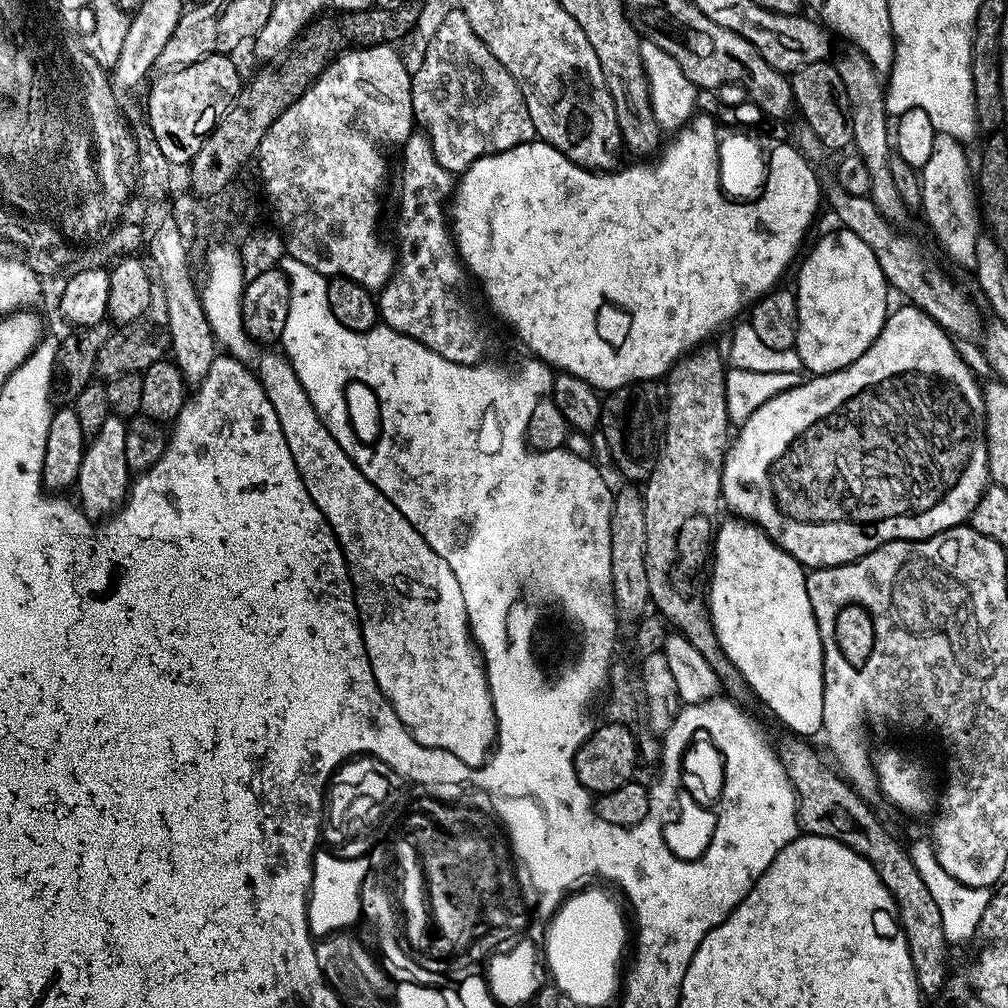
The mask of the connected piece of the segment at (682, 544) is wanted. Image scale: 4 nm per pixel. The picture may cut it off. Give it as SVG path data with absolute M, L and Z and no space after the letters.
M701 346L689 352L687 356L681 358L681 360L674 365L672 371L669 372L666 377L666 387L668 389L668 421L666 422L666 430L664 431L664 445L660 451L660 457L656 463L656 468L653 470L651 476L648 477L642 488L646 518L645 562L647 585L649 586L649 598L651 603L654 605L654 608L656 604L655 611L659 613L659 615L662 616L664 620L666 620L667 623L671 625L677 633L679 633L679 635L686 637L690 642L690 646L694 646L694 650L698 650L698 654L702 654L702 658L706 658L706 662L710 662L710 666L714 670L714 674L718 674L721 689L723 689L723 691L727 693L732 700L740 702L743 701L742 698L744 695L749 695L749 686L744 680L744 675L733 666L732 661L726 658L726 654L720 648L716 632L712 628L712 619L708 617L708 601L704 597L706 592L706 565L709 563L710 553L713 546L714 525L717 523L716 515L718 515L719 512L722 512L720 487L722 486L722 474L724 473L724 457L728 455L730 447L730 432L728 436L730 421L728 418L728 411L726 410L726 378L724 377L726 371L726 360L722 355L721 349L719 352L716 348L708 347L709 346Z

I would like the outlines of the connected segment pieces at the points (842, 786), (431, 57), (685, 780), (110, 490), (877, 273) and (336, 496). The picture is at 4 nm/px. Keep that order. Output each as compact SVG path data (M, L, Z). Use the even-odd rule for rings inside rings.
M792 738L789 744L778 748L781 764L785 768L789 782L796 794L796 818L799 827L807 835L834 838L850 850L862 854L870 866L882 878L882 886L892 895L896 904L896 918L910 950L910 962L914 962L916 981L925 997L941 995L944 983L948 980L948 947L950 941L944 934L942 910L934 902L934 894L922 882L922 874L912 861L912 853L904 848L880 825L875 814L868 809L869 801L864 799L852 786L846 783L835 771L831 772L820 761L820 756L811 748L811 743L800 738Z
M459 7L443 13L436 33L427 41L422 66L412 74L412 114L422 127L438 158L438 166L453 174L465 172L475 160L495 152L505 152L519 144L537 139L534 123L523 98L523 92L510 71L487 49L470 26L470 19Z
M706 727L696 728L688 736L688 740L684 740L684 747L680 748L679 760L676 760L676 796L668 804L668 812L664 812L664 832L660 832L660 840L664 840L664 848L668 848L668 852L672 852L672 856L676 856L676 860L684 860L684 848L692 848L692 844L696 844L696 852L692 852L692 860L696 860L696 856L704 856L706 852L700 852L700 848L706 848L708 843L714 838L714 826L718 826L719 807L714 806L714 801L718 796L718 780L712 776L688 776L688 764L690 762L690 753L693 751L697 742L706 742L708 752L714 758L721 758L725 753L724 748L717 743L716 736L712 736L712 732ZM672 820L676 820L676 824L680 824L680 828L676 828L676 832L672 832Z
M109 414L98 432L87 441L82 458L82 466L78 470L78 478L74 492L80 495L78 507L84 511L89 520L103 521L120 511L128 499L130 473L126 462L126 430L127 423L115 414Z
M828 232L808 252L796 276L798 338L796 352L812 374L837 372L850 366L878 338L890 305L888 281L870 246L858 234Z
M276 350L261 351L264 353L257 358L254 371L266 398L270 398L274 406L274 414L278 414L280 433L286 438L286 446L290 446L290 458L294 458L294 466L298 466L306 494L310 494L314 506L322 510L340 544L352 587L356 590L356 615L376 684L393 708L399 710L401 720L411 721L412 712L408 708L417 708L424 715L416 720L418 727L428 731L425 736L419 737L421 746L437 748L458 758L458 762L467 768L479 769L487 761L484 759L496 740L496 708L492 705L492 692L488 689L489 673L472 629L468 626L470 600L458 582L456 569L451 568L448 561L429 546L426 538L422 538L422 534L418 534L406 518L402 518L394 502L390 502L390 498L379 492L368 481L366 474L354 466L346 450L338 446L334 434L330 434L314 410L314 402L310 402L302 382L298 382L298 374L294 374L292 363L279 351L272 351ZM452 720L456 728L447 732Z

